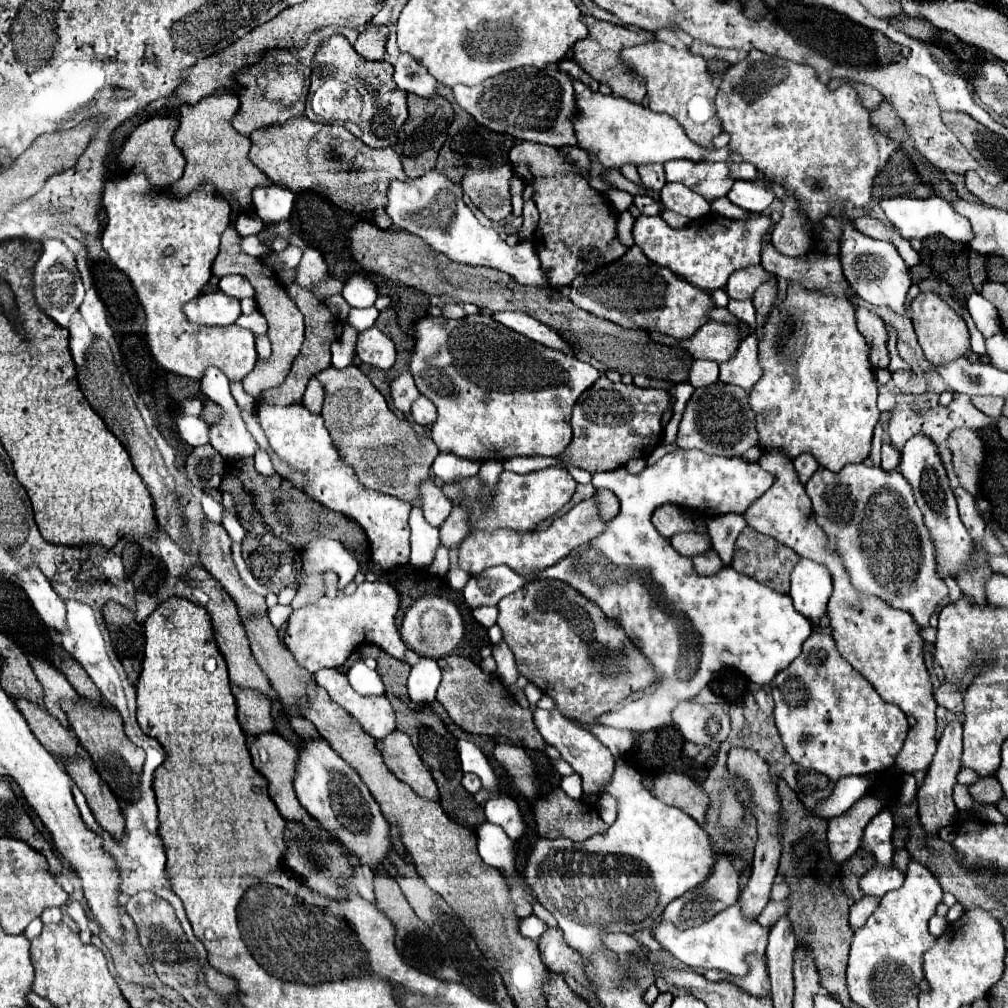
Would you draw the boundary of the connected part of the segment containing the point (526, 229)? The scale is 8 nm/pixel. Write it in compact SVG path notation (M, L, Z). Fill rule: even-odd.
M430 170L420 178L392 178L388 186L388 204L386 214L392 218L394 226L408 230L410 234L420 236L424 242L428 242L436 252L446 254L454 262L464 262L472 266L488 266L496 268L500 272L510 274L518 284L522 286L534 286L542 290L558 292L558 288L552 288L548 284L546 274L540 268L538 254L530 242L530 238L537 228L539 213L532 199L523 206L523 224L520 230L520 240L516 246L508 246L494 228L484 228L472 214L472 210L462 200L462 188L456 182L448 182L444 174Z

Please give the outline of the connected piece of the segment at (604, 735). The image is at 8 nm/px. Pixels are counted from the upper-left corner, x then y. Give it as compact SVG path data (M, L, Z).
M598 724L598 726L584 726L584 728L588 728L592 734L596 734L596 738L606 748L610 748L610 752L616 758L618 764L624 762L622 754L628 752L632 748L632 744L634 744L634 738L632 738L632 734L628 730L618 730L618 728L610 728L610 726L602 726L602 724Z

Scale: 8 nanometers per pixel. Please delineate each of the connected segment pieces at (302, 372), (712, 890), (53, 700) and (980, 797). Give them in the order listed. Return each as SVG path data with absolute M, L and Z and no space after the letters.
M292 284L292 286L286 288L286 292L288 292L288 296L296 302L296 306L300 308L300 312L304 314L304 322L306 322L306 340L304 340L304 346L302 346L298 358L294 360L292 370L290 370L288 378L284 380L284 384L278 386L278 388L264 390L264 392L256 398L256 404L260 404L260 402L262 402L262 404L278 404L278 406L300 404L308 380L310 380L316 372L320 372L320 370L324 370L324 368L330 366L330 344L336 340L336 324L338 324L336 316L334 316L318 298L314 298L312 292L304 290L302 286Z
M720 856L712 868L712 874L708 878L708 882L704 882L702 886L698 886L696 890L690 890L686 892L684 896L672 900L666 910L662 912L662 920L666 922L672 922L674 926L680 926L680 928L692 928L692 926L700 926L702 922L710 920L714 914L718 914L720 910L732 906L736 900L738 900L738 892L740 892L740 886L738 886L738 870L734 868L732 860L726 858L726 856Z
M30 656L30 666L34 670L34 674L38 676L42 688L44 688L44 708L56 716L60 720L62 726L70 726L66 712L60 708L60 700L68 698L68 700L78 700L78 692L70 686L70 682L66 680L66 676L56 670L52 664L48 664L44 658L36 658Z
M986 776L986 778L978 778L974 784L968 786L972 798L981 804L995 805L1000 798L1004 798L1002 794L1002 786L994 776Z

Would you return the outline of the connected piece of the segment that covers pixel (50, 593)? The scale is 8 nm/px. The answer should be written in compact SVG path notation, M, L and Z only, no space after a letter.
M38 566L22 568L18 578L40 618L54 630L64 630L64 622L66 622L64 600L54 592L54 588L50 586L48 578L40 572L40 568Z

